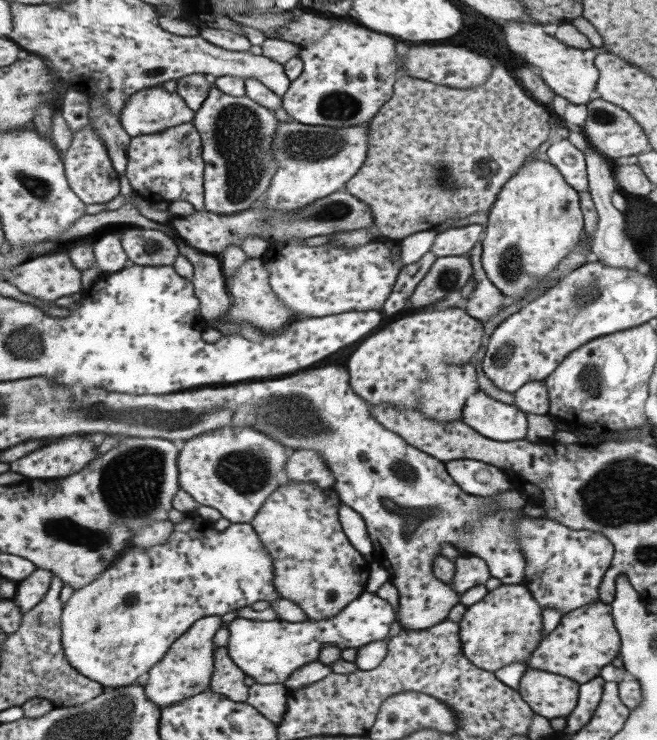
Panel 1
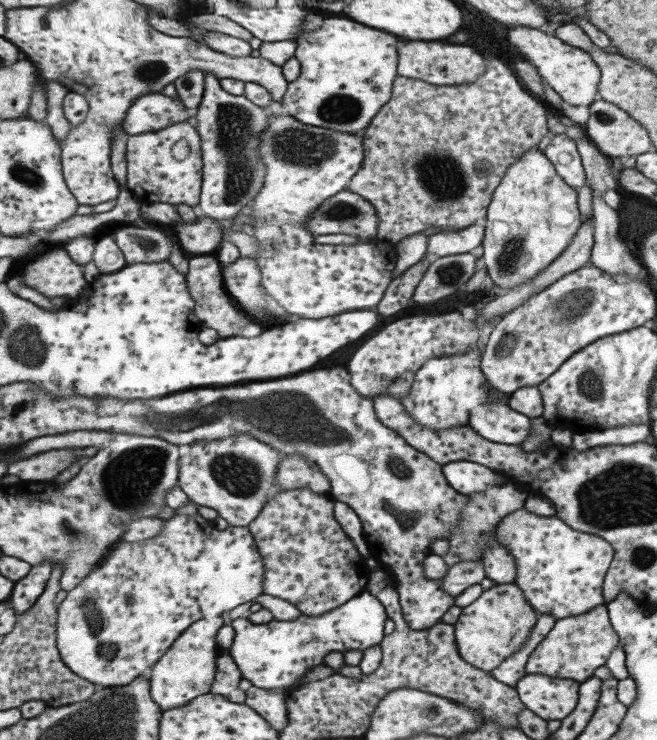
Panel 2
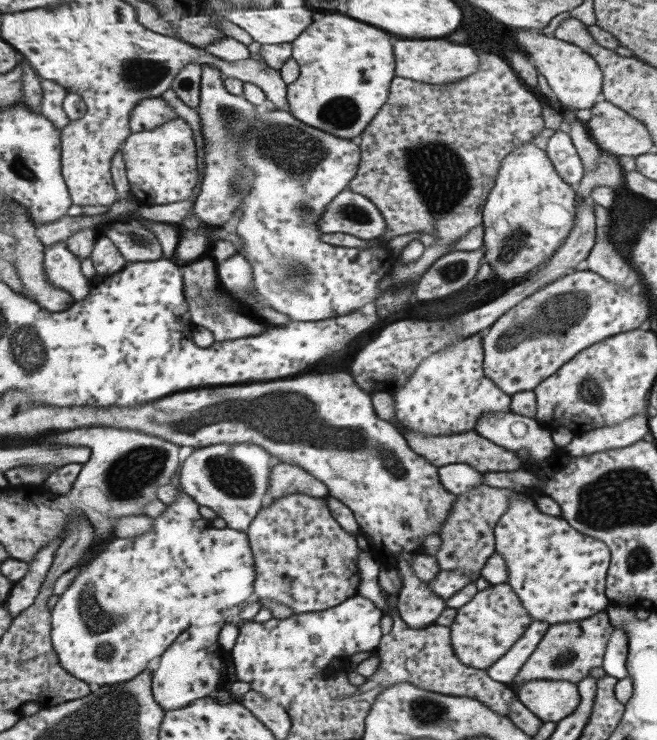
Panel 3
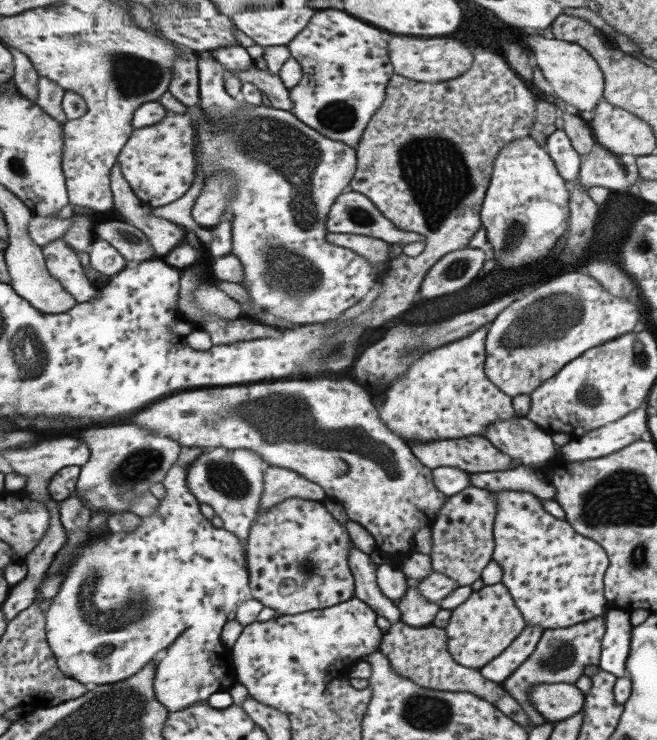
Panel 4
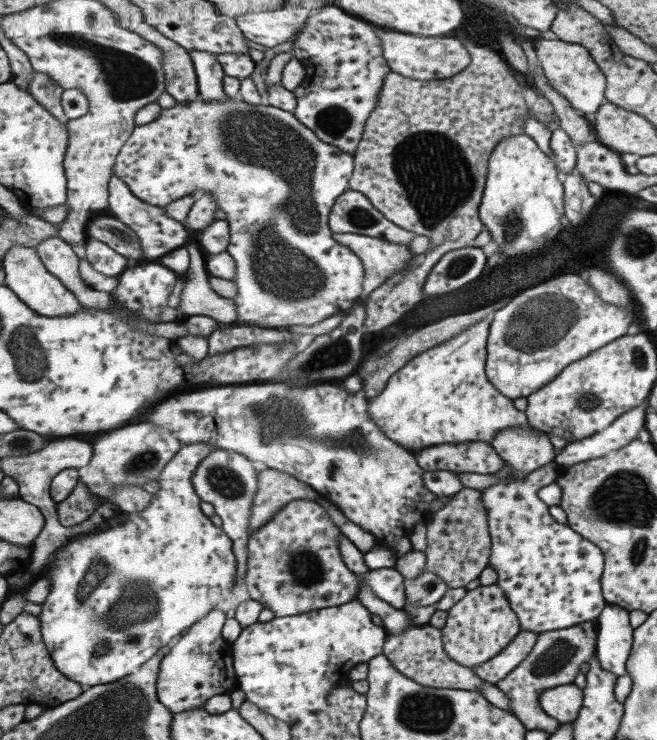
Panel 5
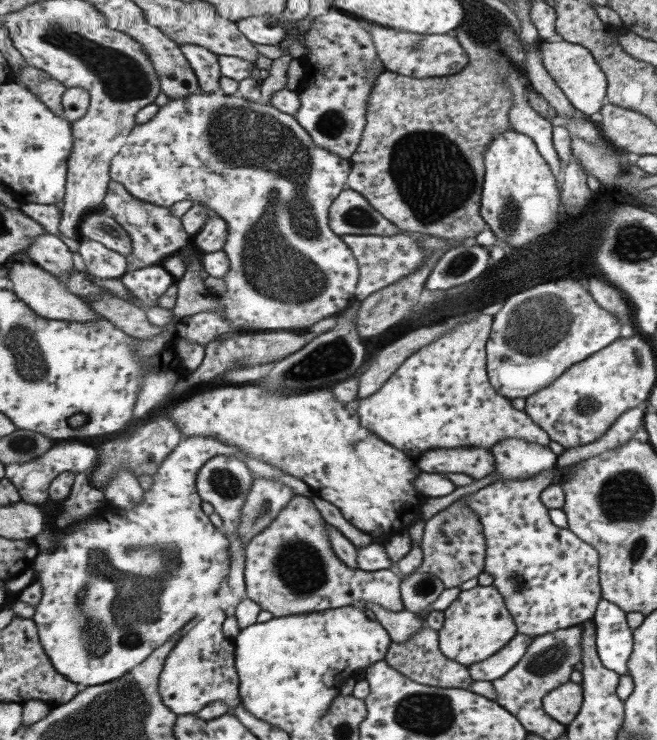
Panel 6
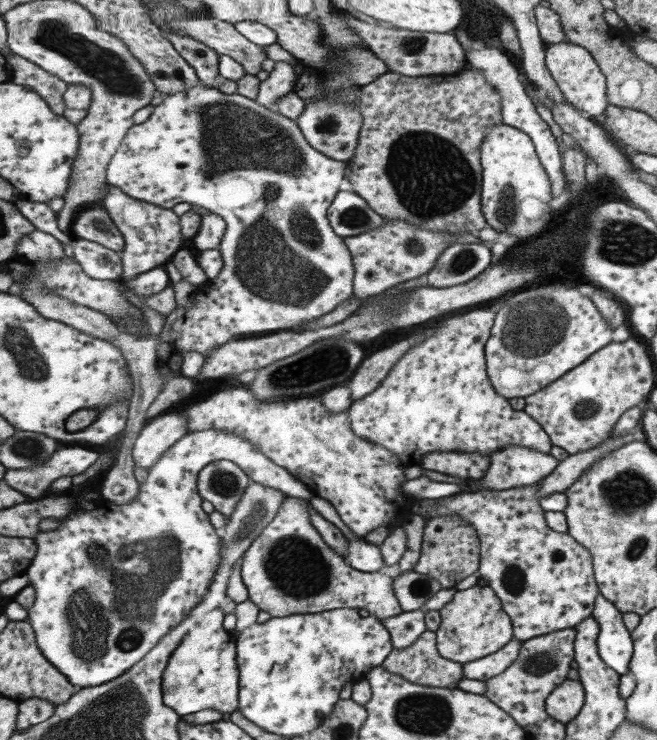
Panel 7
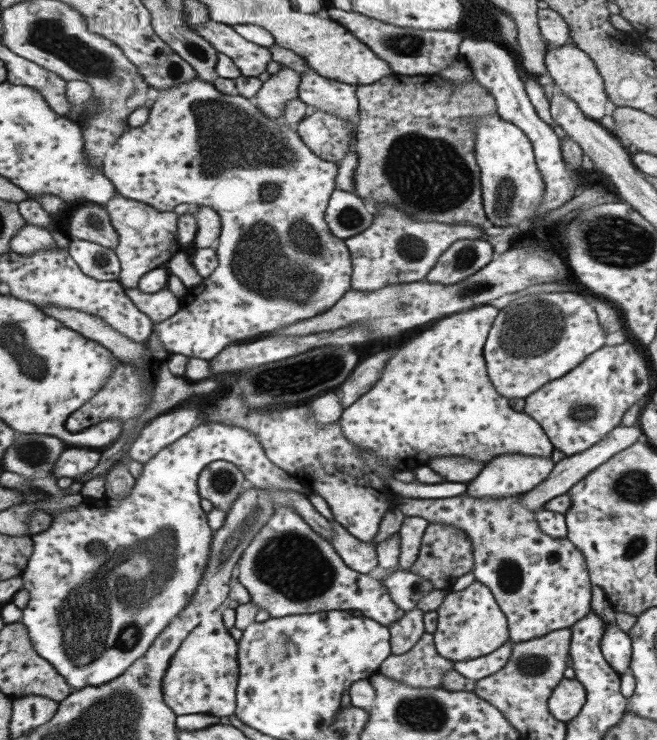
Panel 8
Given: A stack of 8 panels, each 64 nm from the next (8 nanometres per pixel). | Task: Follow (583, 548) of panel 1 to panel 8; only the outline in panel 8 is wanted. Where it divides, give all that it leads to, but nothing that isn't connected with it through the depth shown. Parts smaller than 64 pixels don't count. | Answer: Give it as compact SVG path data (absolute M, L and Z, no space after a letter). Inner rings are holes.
M463 494L447 499L418 499L396 495L397 509L405 516L425 517L430 524L452 525L471 536L475 546L474 578L492 589L497 602L508 616L510 640L514 643L533 640L559 629L572 628L592 610L590 606L592 582L584 554L569 538L553 538L543 533L537 523L538 510L527 508L521 502L523 497L525 494L517 494L511 498L495 500L473 498Z

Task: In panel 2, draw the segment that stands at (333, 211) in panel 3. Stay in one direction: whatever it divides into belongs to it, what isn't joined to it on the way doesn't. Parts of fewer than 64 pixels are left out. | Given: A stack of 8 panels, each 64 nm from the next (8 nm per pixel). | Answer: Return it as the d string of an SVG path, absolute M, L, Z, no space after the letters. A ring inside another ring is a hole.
M349 189L325 200L305 226L313 235L346 234L367 240L378 236L380 216L373 203Z

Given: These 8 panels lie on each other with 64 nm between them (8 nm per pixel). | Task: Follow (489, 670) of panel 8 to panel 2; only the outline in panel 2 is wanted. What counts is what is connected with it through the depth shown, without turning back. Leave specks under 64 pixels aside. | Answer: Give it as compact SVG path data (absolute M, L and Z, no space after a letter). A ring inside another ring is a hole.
M540 615L539 622L533 630L533 634L529 635L529 639L523 643L521 651L517 654L511 655L509 659L501 663L492 673L497 680L508 684L509 686L516 687L521 679L527 674L528 662L539 644L543 643L547 635L555 627L557 623L555 616Z

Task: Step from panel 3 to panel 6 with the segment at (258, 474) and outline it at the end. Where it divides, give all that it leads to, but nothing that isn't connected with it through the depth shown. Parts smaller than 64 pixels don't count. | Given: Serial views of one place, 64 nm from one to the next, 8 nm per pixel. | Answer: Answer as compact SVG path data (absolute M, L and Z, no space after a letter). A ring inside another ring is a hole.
M213 456L213 458L207 460L207 464L200 468L197 476L196 485L200 492L201 498L205 502L209 502L214 507L214 511L217 511L218 515L221 515L224 521L223 531L228 534L232 542L231 554L232 564L231 573L229 575L229 587L235 596L239 596L241 600L245 598L245 594L248 594L245 569L247 562L247 546L243 548L243 536L239 532L240 520L244 518L245 501L249 499L249 491L253 490L255 478L251 472L251 468L241 458L237 456Z

